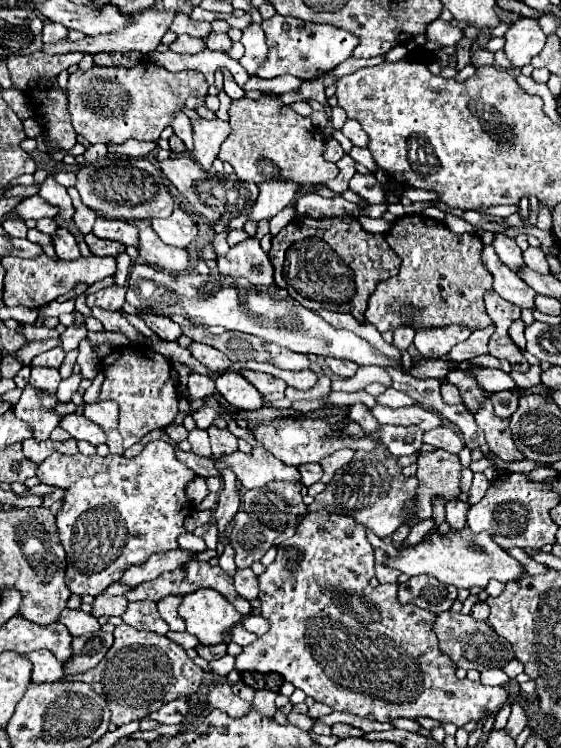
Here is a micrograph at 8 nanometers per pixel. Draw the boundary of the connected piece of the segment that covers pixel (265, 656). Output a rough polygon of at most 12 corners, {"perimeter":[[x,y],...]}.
{"perimeter":[[310,512],[260,580],[238,672],[332,710],[458,728],[502,686],[456,678],[434,614],[370,586],[350,516]]}

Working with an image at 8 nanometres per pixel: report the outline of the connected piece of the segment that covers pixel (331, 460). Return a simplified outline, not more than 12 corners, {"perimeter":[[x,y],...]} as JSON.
{"perimeter":[[338,450],[324,460],[322,482],[328,484],[334,472],[352,460],[352,450]]}

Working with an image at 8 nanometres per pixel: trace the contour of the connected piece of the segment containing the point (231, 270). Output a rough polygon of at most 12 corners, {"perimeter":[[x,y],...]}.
{"perimeter":[[248,238],[218,260],[222,276],[272,286],[274,268]]}

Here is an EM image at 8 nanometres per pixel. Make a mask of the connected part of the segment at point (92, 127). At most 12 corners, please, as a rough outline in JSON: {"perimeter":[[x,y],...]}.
{"perimeter":[[92,66],[68,80],[90,144],[158,140],[202,72]]}

